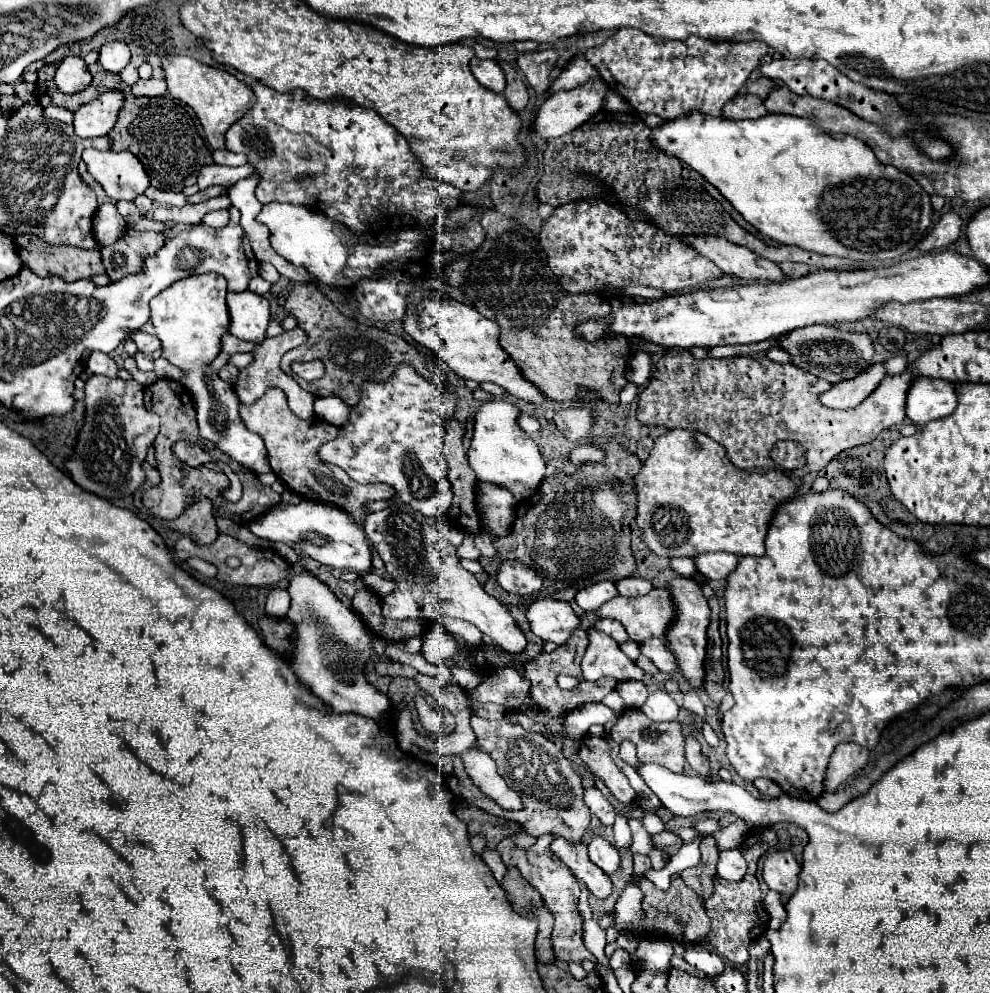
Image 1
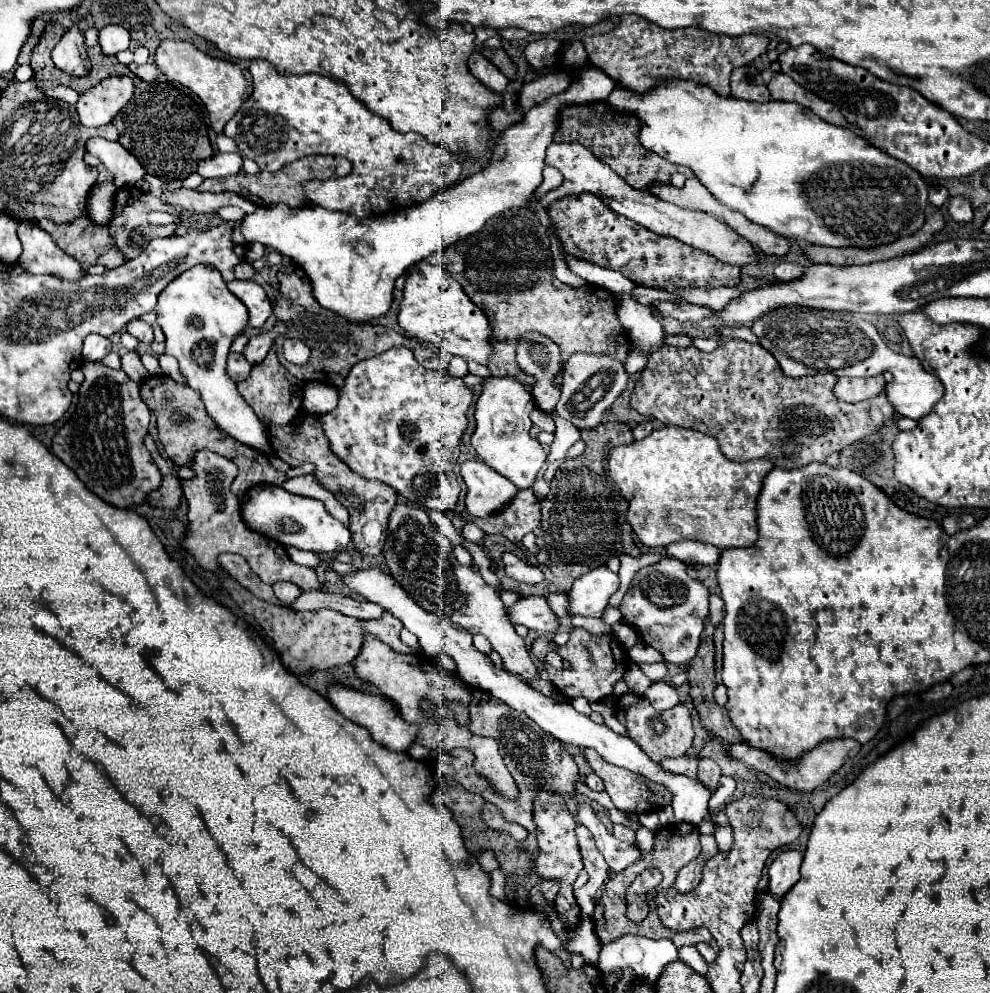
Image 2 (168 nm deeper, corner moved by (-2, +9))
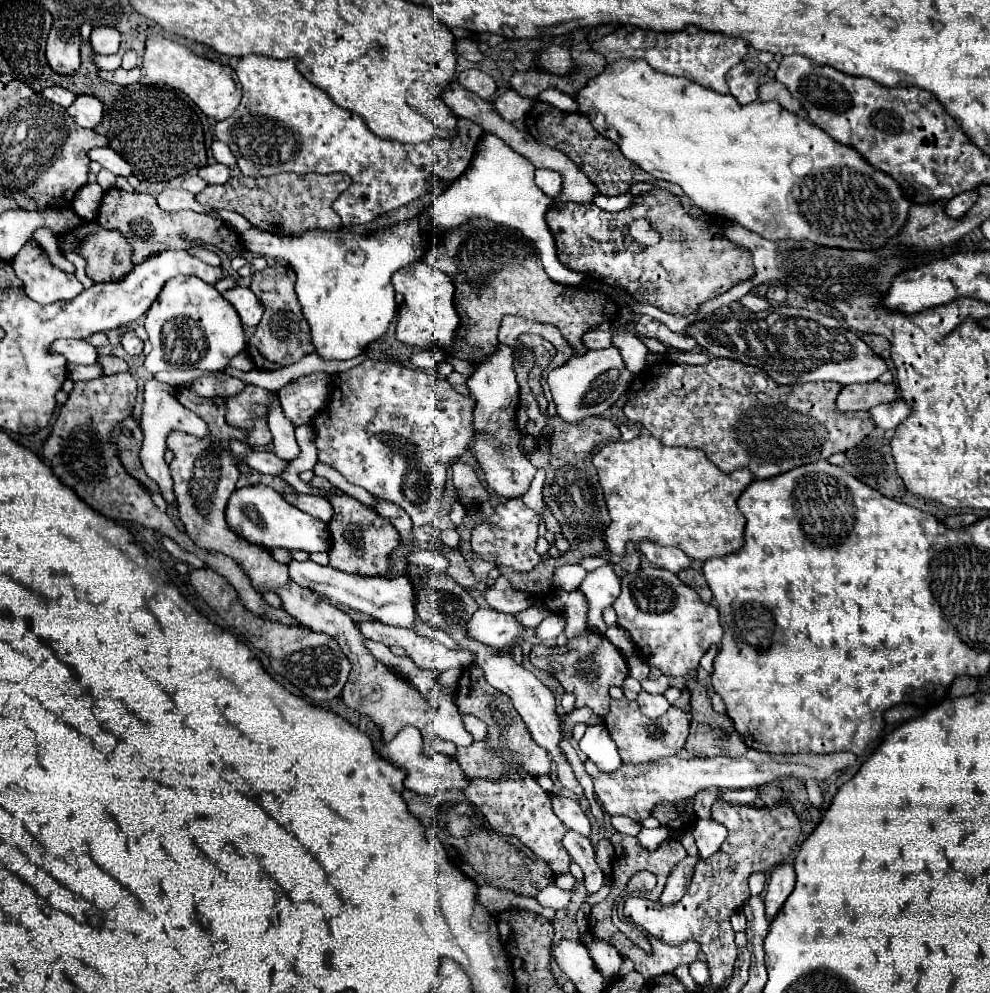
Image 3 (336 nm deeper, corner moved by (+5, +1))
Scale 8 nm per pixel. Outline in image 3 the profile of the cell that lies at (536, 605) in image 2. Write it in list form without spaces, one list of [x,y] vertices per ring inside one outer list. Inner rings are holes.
[[[479,609],[465,625],[465,635],[473,641],[479,641],[489,647],[507,647],[515,643],[523,627],[517,623],[513,615],[495,611],[495,609]]]

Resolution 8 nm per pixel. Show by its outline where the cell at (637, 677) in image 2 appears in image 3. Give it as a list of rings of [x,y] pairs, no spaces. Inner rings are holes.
[[[629,677],[629,679],[625,679],[625,683],[623,683],[623,691],[625,691],[625,697],[627,697],[627,699],[637,699],[637,695],[641,693],[641,683],[639,683],[637,679]]]

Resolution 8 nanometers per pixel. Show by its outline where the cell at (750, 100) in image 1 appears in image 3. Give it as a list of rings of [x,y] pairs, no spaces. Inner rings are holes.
[[[741,61],[733,69],[729,69],[727,75],[729,93],[739,103],[749,103],[757,99],[757,87],[759,87],[759,69],[753,61]]]

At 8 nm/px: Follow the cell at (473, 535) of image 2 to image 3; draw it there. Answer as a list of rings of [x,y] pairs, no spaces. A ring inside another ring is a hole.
[[[445,529],[445,531],[439,531],[439,541],[443,543],[443,545],[447,545],[447,547],[459,547],[459,543],[461,543],[461,537],[459,537],[459,533],[455,531],[455,529]]]

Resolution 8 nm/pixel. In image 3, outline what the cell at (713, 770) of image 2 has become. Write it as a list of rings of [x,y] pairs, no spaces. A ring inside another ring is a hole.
[[[711,787],[709,791],[697,793],[695,799],[693,799],[693,811],[695,811],[695,815],[697,815],[699,819],[711,817],[711,805],[719,799],[719,795],[721,795],[721,791],[715,789],[715,787]]]

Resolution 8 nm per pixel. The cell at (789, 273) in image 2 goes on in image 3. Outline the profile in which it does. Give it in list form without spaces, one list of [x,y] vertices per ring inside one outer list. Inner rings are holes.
[[[771,285],[765,297],[767,297],[769,301],[781,305],[781,303],[785,303],[785,299],[787,299],[787,291],[785,291],[785,287],[781,287],[781,285]]]

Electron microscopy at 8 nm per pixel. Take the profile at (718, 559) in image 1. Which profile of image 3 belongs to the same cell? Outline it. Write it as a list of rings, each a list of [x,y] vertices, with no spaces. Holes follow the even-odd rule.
[[[649,539],[639,541],[639,551],[655,565],[673,573],[679,573],[681,569],[687,569],[691,565],[691,559],[679,549],[679,547],[663,547]]]

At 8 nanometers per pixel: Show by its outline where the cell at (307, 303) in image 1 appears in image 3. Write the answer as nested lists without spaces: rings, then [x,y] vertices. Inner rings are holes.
[[[273,265],[265,267],[263,271],[255,271],[251,279],[251,291],[261,299],[265,313],[259,321],[255,333],[247,343],[247,355],[253,359],[257,369],[273,371],[277,367],[287,367],[297,363],[303,355],[313,353],[313,343],[309,341],[309,325],[301,315],[297,305],[295,287],[295,273],[287,265]]]

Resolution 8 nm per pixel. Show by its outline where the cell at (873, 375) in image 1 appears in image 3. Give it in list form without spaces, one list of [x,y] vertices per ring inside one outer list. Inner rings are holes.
[[[853,383],[843,387],[843,391],[837,397],[837,409],[839,411],[869,411],[875,405],[881,403],[893,403],[897,399],[897,387],[895,383]]]

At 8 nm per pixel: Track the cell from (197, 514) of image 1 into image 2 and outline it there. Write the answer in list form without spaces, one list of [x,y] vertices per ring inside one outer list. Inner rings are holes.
[[[146,435],[144,443],[146,443],[146,449],[150,451],[154,463],[158,465],[158,469],[160,469],[160,473],[162,473],[162,484],[156,491],[148,495],[148,503],[150,503],[152,507],[162,507],[162,509],[172,511],[172,509],[180,507],[182,483],[180,483],[180,479],[174,475],[174,471],[170,469],[168,461],[162,459],[162,455],[158,453],[158,449],[156,449],[156,445],[154,445],[154,439],[152,439],[150,435]]]

